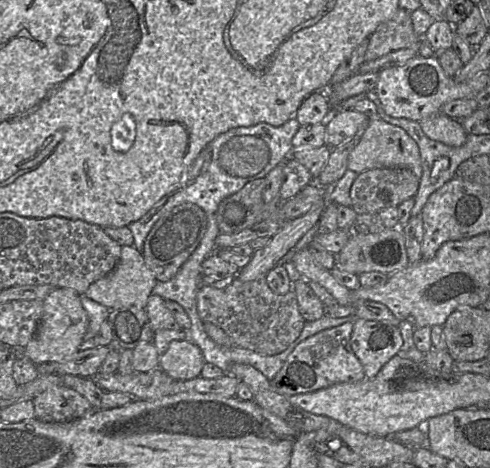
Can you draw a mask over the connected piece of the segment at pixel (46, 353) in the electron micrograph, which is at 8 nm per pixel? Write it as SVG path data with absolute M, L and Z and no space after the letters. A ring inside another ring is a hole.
M55 288L43 302L42 318L34 336L22 349L23 355L36 365L69 360L82 345L85 346L84 338L89 326L89 318L81 304L80 295L70 288Z

